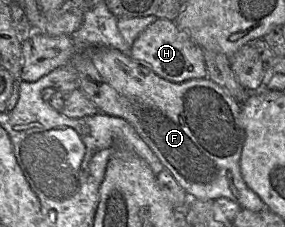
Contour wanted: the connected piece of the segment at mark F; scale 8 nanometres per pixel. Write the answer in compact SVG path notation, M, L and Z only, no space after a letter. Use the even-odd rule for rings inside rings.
M108 47L79 55L75 66L80 74L79 89L99 109L98 113L129 122L185 190L187 201L225 197L243 209L268 209L241 175L240 157L244 146L242 108L220 85L209 78L181 83L168 81L145 63Z

